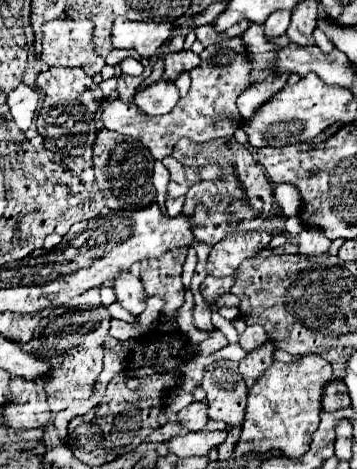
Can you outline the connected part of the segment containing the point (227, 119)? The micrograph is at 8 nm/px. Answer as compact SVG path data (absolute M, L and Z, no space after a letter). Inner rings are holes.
M241 37L217 41L205 47L205 51L201 53L201 65L189 73L191 89L185 97L179 99L179 103L173 107L171 113L147 119L145 115L141 115L141 111L137 111L137 105L123 103L121 99L113 99L111 103L105 105L101 113L103 125L109 131L117 131L121 135L139 139L159 161L171 155L173 145L181 137L189 137L197 143L205 143L209 139L233 135L235 129L239 129L243 122L236 101L237 97L245 91L245 87L249 87L249 67L251 61L247 59Z

